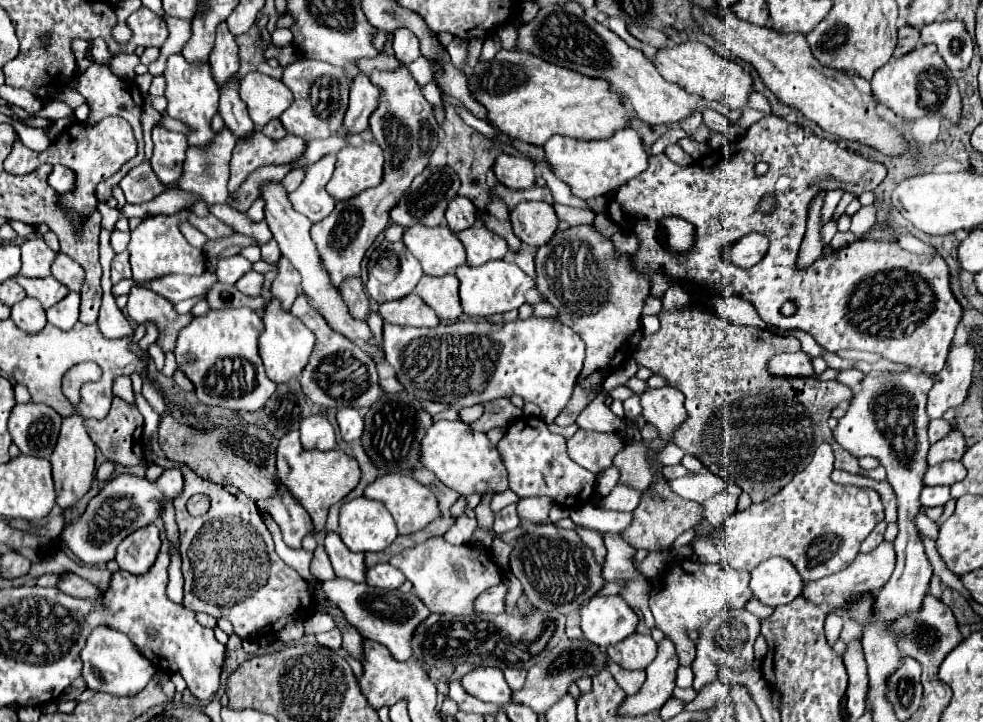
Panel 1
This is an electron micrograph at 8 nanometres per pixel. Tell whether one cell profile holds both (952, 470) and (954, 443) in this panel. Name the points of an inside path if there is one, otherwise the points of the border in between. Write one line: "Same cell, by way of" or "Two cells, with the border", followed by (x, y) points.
Two cells, with the border (927, 468), (933, 467), (934, 465), (939, 465), (944, 461), (961, 460)

